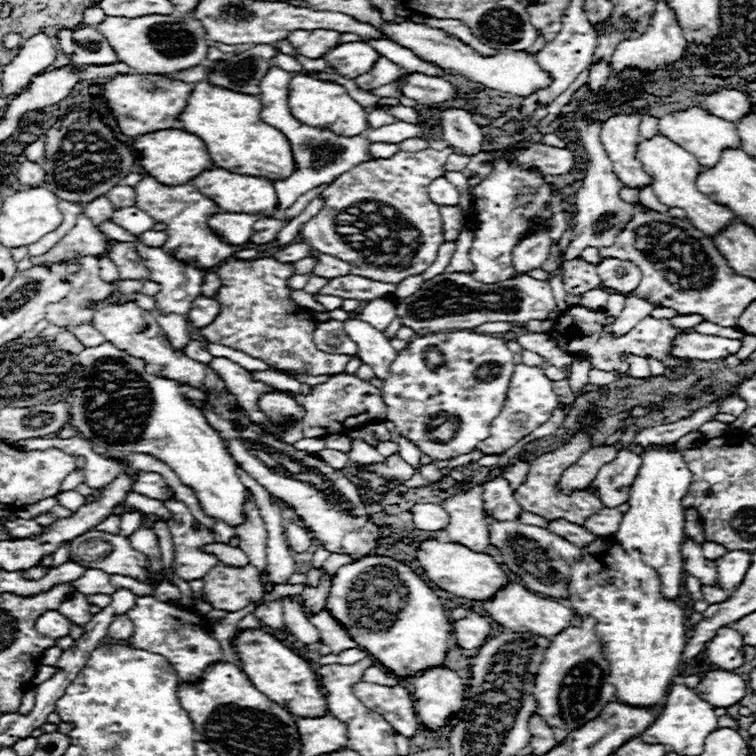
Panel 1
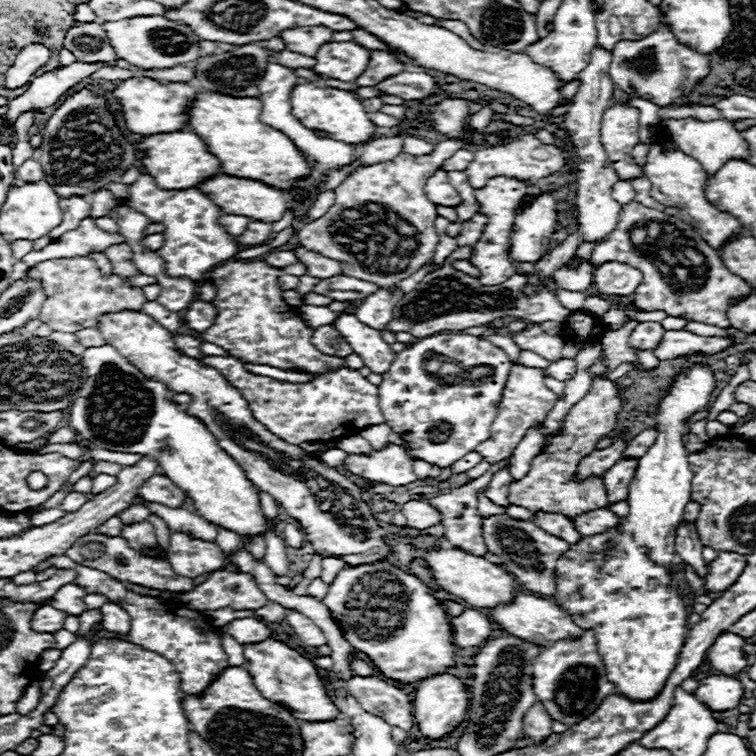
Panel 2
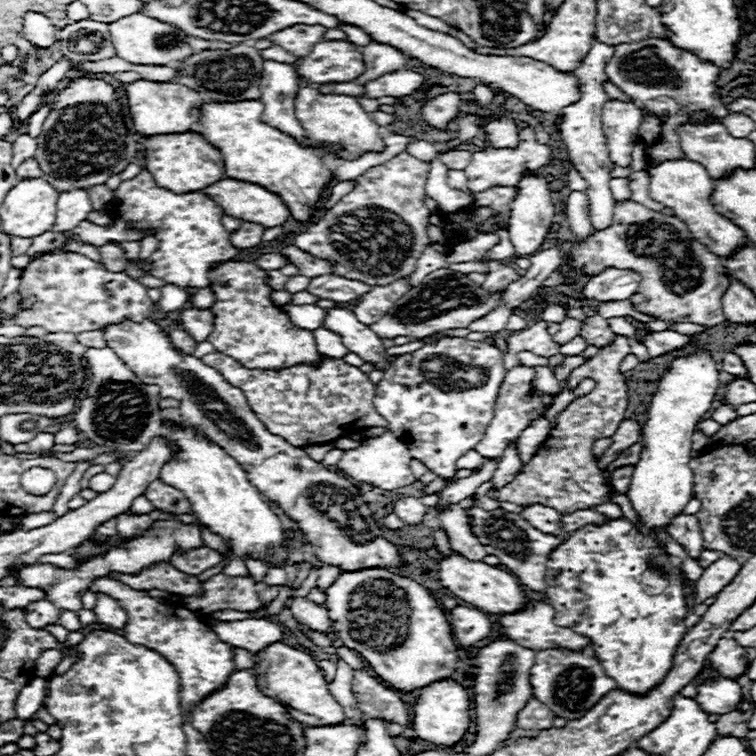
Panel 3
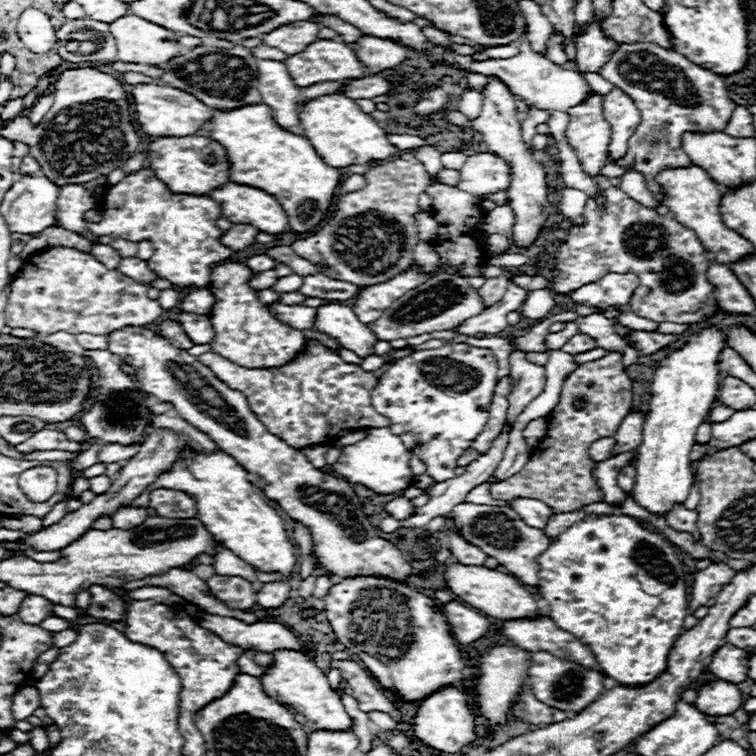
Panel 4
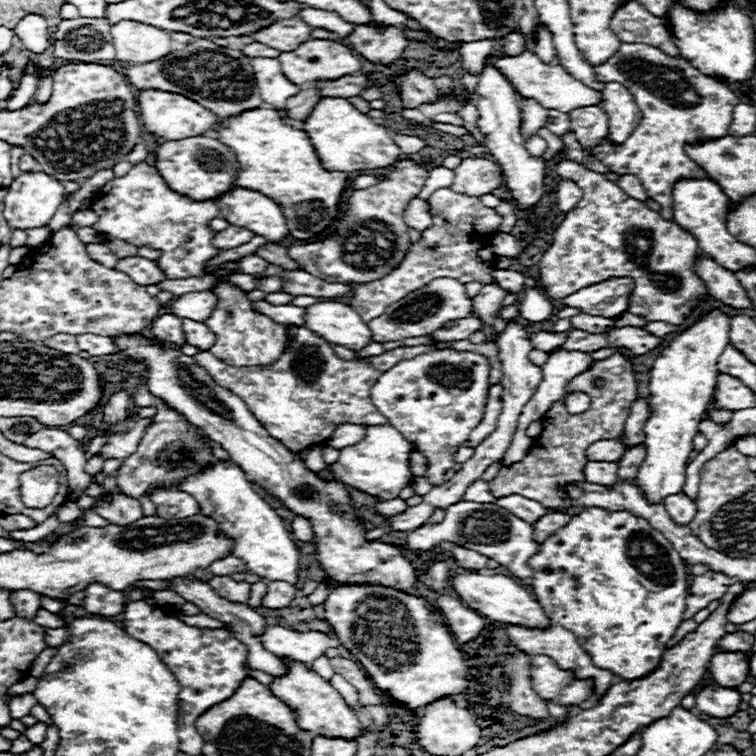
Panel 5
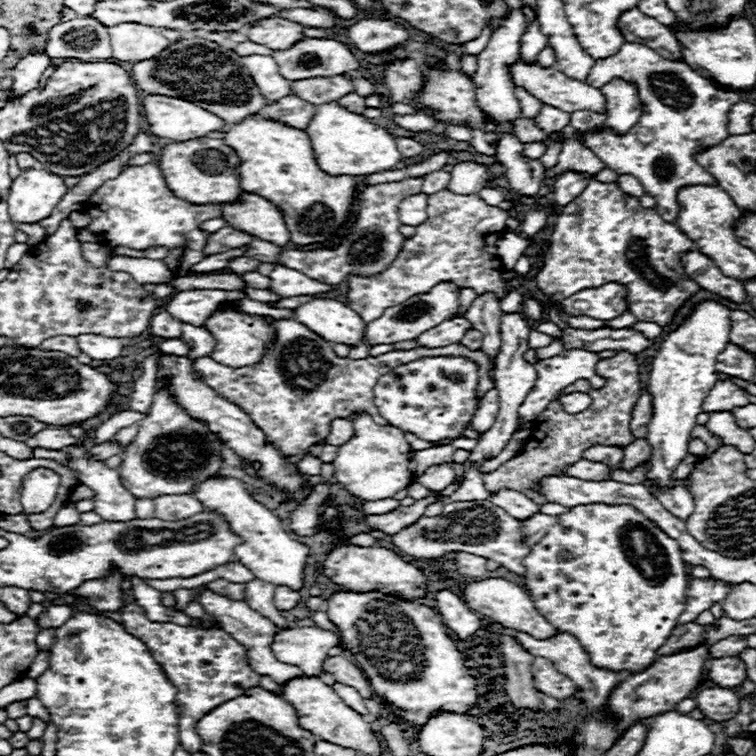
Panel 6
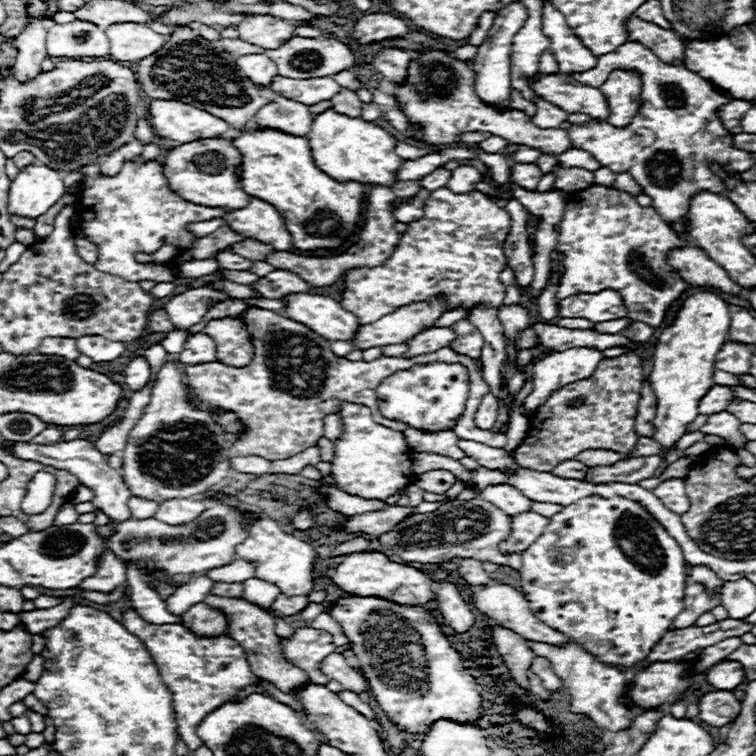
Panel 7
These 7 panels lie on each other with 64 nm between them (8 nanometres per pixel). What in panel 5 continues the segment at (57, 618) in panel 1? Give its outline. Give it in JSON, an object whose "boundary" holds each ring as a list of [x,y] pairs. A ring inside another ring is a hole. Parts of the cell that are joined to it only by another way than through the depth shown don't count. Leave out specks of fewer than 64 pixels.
{"boundary":[[[32,590],[12,592],[12,604],[16,606],[16,616],[26,618],[26,620],[34,620],[36,614],[38,614],[38,610],[42,608],[40,594],[36,594]]]}

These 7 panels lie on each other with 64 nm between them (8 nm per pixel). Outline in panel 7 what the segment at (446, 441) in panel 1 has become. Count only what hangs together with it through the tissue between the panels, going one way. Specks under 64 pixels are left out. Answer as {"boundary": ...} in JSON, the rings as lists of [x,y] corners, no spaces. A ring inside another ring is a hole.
{"boundary":[[[430,362],[424,366],[412,366],[408,370],[398,370],[384,378],[378,386],[378,408],[384,418],[406,424],[408,428],[424,432],[454,430],[456,420],[466,410],[466,398],[470,390],[470,374],[462,364]],[[428,470],[424,474],[418,474],[414,478],[414,484],[418,484],[422,490],[432,494],[444,494],[452,484],[456,476],[448,470]]]}

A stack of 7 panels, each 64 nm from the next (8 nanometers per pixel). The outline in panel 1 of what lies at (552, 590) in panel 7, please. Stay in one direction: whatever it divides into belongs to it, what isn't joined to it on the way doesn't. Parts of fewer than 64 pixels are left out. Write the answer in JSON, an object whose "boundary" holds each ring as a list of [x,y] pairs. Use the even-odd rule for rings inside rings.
{"boundary":[[[614,538],[594,542],[584,550],[584,560],[574,566],[570,602],[580,614],[596,618],[596,632],[604,642],[610,660],[610,682],[622,704],[654,708],[674,678],[686,646],[684,610],[660,596],[656,572],[646,566],[640,552],[624,552]]]}

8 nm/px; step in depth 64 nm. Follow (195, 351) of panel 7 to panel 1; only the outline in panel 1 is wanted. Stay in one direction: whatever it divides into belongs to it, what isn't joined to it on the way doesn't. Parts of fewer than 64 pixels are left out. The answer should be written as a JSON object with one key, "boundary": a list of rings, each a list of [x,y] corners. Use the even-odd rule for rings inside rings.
{"boundary":[[[196,296],[192,302],[192,310],[188,314],[188,320],[192,326],[196,328],[204,328],[208,326],[216,316],[220,314],[220,304],[216,302],[216,298],[206,298],[206,296]]]}

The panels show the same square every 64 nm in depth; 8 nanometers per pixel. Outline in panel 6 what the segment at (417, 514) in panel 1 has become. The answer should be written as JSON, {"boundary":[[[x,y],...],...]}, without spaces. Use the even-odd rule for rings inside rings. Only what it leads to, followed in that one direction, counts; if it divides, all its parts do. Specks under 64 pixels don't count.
{"boundary":[[[388,498],[388,502],[364,502],[362,504],[362,510],[366,514],[386,514],[390,510],[396,510],[396,508],[400,508],[400,502],[394,498]]]}

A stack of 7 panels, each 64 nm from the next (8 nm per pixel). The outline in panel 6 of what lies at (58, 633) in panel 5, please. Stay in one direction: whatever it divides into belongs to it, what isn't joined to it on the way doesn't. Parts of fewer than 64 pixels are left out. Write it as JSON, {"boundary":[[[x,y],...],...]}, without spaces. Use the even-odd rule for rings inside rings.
{"boundary":[[[43,629],[39,632],[36,643],[40,651],[49,650],[50,647],[55,643],[55,629]]]}

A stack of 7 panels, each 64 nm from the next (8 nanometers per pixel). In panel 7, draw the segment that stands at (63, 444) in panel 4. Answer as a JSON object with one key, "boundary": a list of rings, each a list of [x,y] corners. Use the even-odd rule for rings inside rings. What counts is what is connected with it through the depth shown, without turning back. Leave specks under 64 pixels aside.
{"boundary":[[[46,428],[46,430],[42,430],[36,438],[32,438],[30,442],[32,442],[32,444],[58,444],[58,442],[62,442],[62,436],[64,436],[62,430]]]}

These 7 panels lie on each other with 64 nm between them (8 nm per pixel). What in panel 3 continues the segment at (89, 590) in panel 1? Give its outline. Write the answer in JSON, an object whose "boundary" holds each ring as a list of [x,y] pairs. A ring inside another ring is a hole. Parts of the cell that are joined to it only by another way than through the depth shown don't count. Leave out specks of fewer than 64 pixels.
{"boundary":[[[58,553],[58,554],[46,554],[42,556],[39,560],[39,563],[50,563],[59,568],[64,568],[68,570],[74,570],[77,568],[76,560],[69,556],[66,553]],[[108,576],[96,578],[88,590],[116,598],[128,612],[128,628],[124,628],[124,638],[132,644],[140,644],[160,652],[176,668],[176,672],[180,674],[180,700],[186,718],[190,716],[192,702],[200,702],[200,698],[212,694],[212,690],[216,690],[216,686],[222,686],[228,680],[228,674],[236,670],[236,666],[232,664],[230,646],[222,642],[204,622],[196,620],[198,616],[194,612],[162,604],[150,598],[146,592],[132,590]]]}

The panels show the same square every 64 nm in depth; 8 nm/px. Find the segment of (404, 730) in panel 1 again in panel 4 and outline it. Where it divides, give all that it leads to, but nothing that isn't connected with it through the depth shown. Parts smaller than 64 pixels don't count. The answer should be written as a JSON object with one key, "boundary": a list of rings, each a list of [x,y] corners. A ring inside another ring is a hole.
{"boundary":[[[338,660],[334,662],[334,668],[342,672],[342,676],[350,682],[354,690],[354,698],[358,700],[358,706],[362,712],[386,712],[396,722],[402,720],[400,710],[394,706],[396,696],[390,690],[384,690],[376,678],[372,678],[358,662],[354,660]]]}

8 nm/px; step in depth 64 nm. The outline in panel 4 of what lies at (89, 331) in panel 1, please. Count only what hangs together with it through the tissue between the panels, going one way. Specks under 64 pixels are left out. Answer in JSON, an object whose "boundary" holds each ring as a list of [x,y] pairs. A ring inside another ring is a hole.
{"boundary":[[[76,334],[76,340],[80,346],[86,350],[106,350],[108,348],[108,338],[104,334]]]}

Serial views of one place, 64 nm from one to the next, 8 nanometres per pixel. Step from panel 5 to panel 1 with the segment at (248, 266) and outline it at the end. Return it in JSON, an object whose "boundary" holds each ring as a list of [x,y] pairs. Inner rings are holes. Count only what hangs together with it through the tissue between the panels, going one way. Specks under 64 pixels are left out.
{"boundary":[[[296,242],[296,244],[290,244],[290,246],[282,248],[282,250],[278,250],[274,256],[280,262],[298,262],[298,260],[310,256],[310,254],[314,254],[314,248],[312,246],[308,246],[304,242]]]}

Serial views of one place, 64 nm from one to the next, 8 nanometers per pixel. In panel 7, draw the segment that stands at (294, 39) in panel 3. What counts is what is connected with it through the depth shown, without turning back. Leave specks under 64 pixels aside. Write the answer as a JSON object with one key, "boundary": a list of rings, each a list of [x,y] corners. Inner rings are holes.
{"boundary":[[[248,16],[240,22],[238,32],[240,40],[262,46],[262,48],[276,48],[282,46],[286,40],[294,36],[296,26],[288,20],[276,16]]]}

